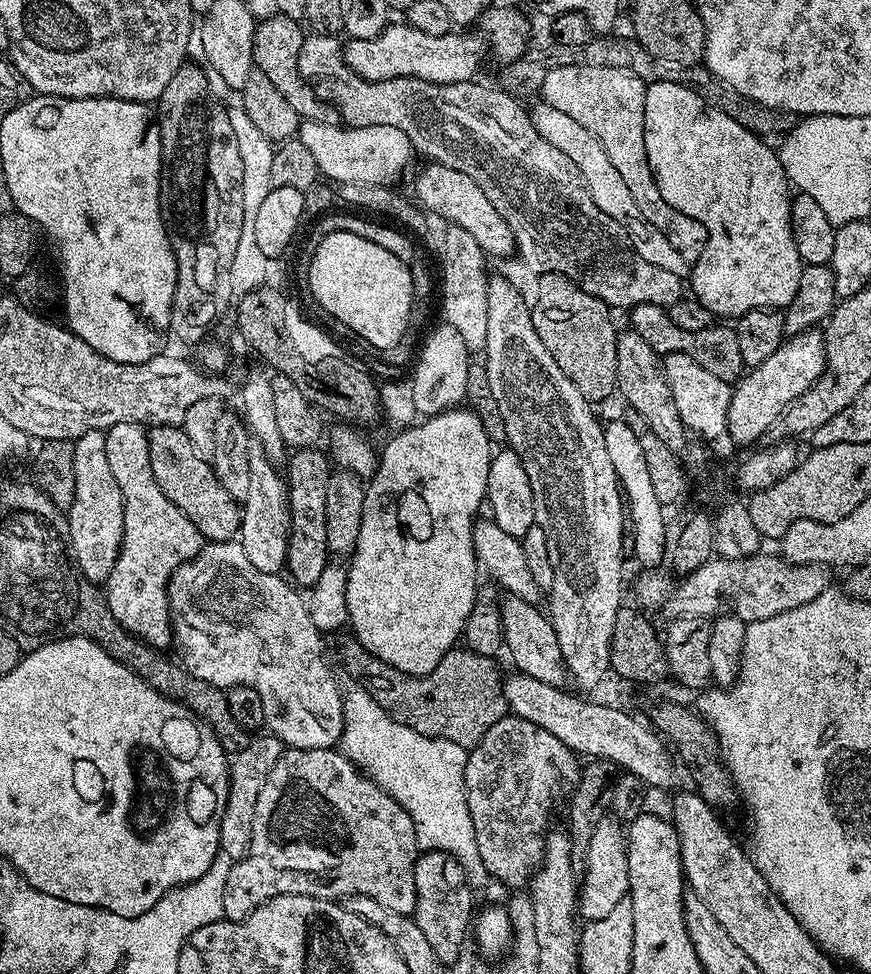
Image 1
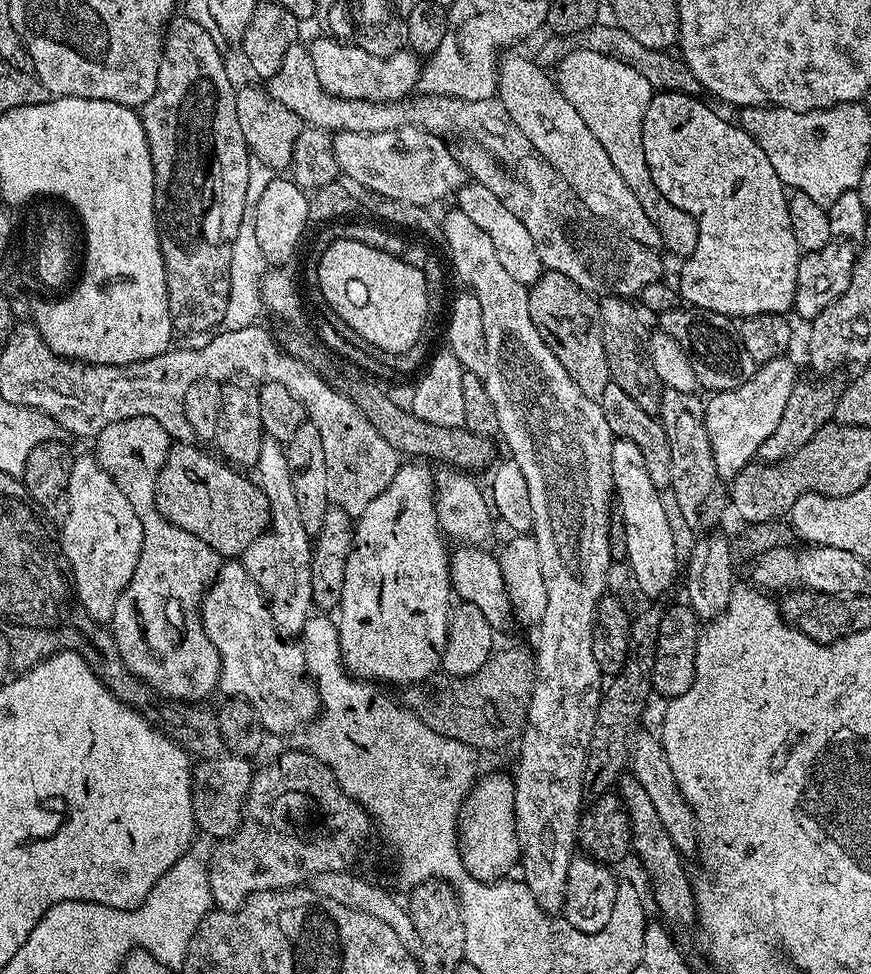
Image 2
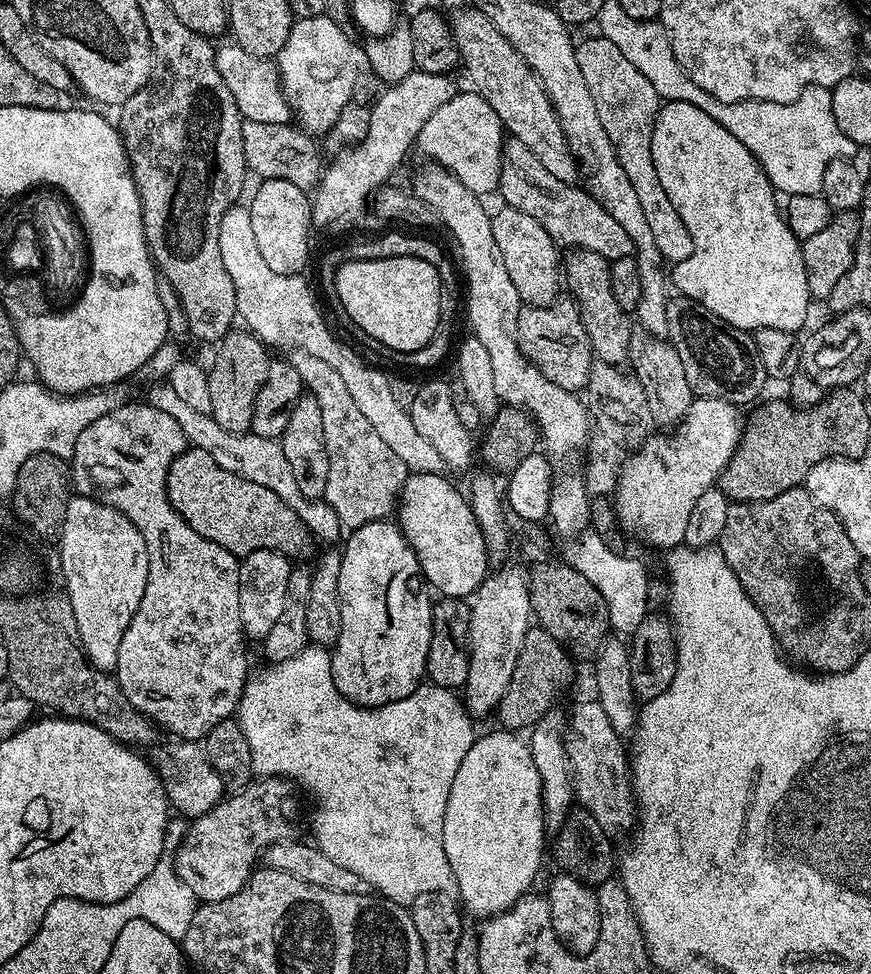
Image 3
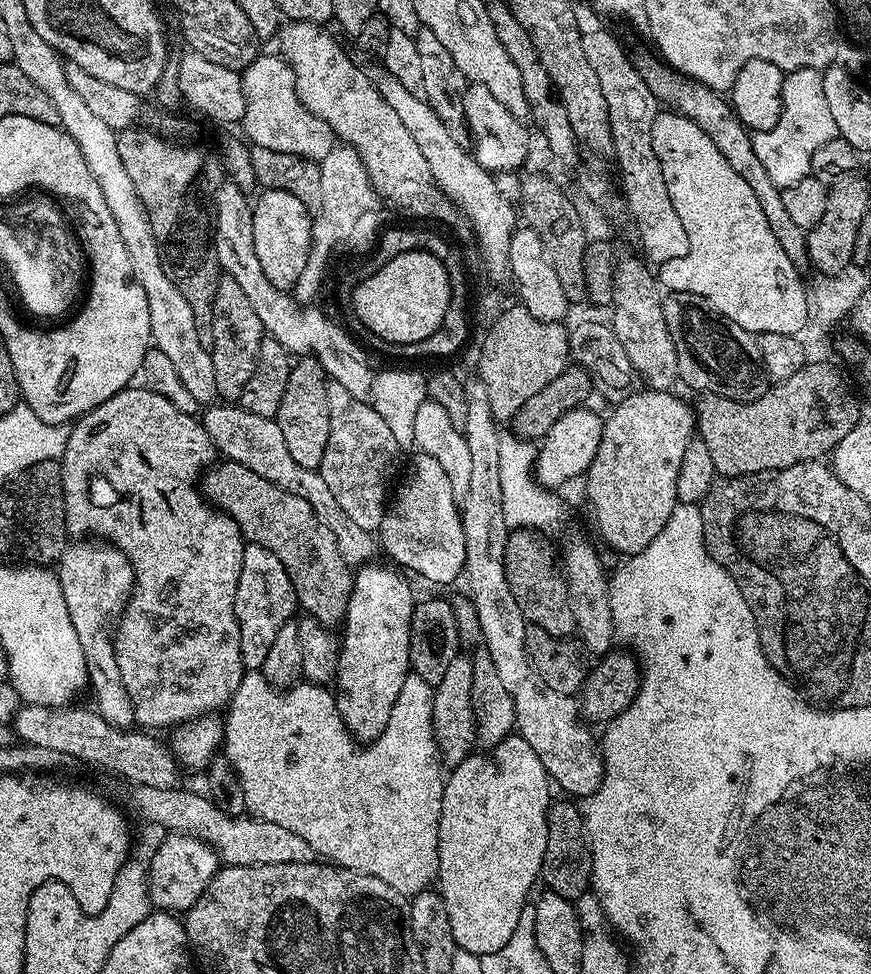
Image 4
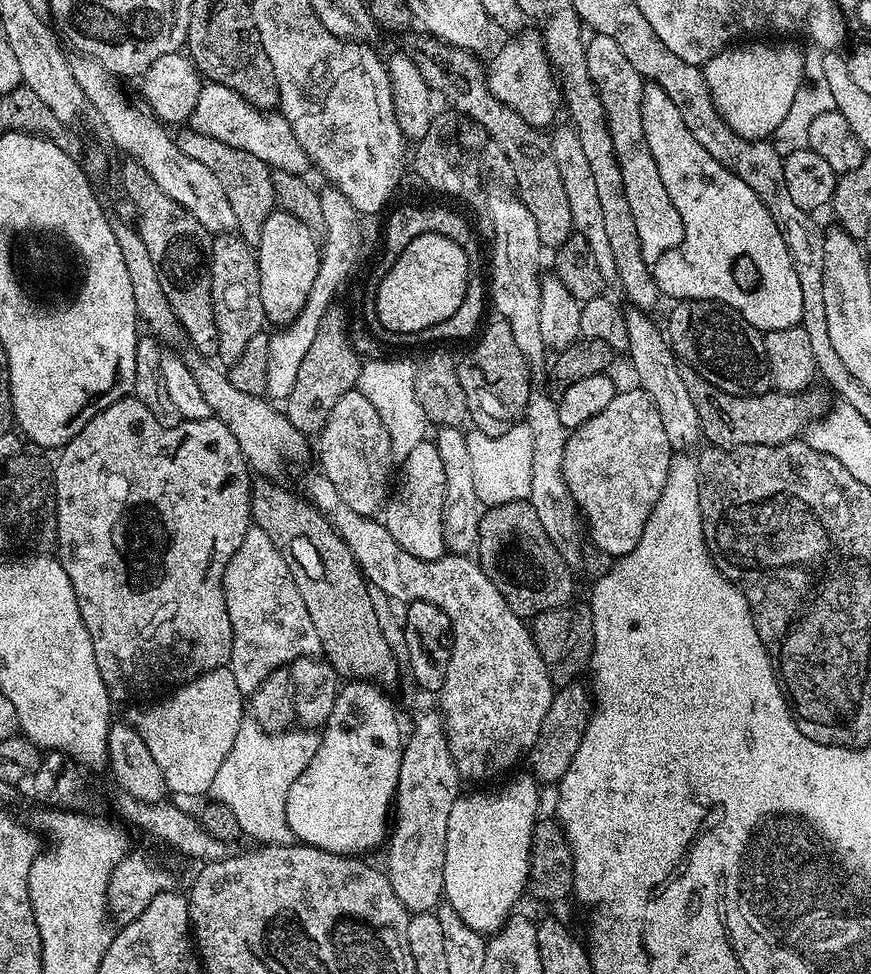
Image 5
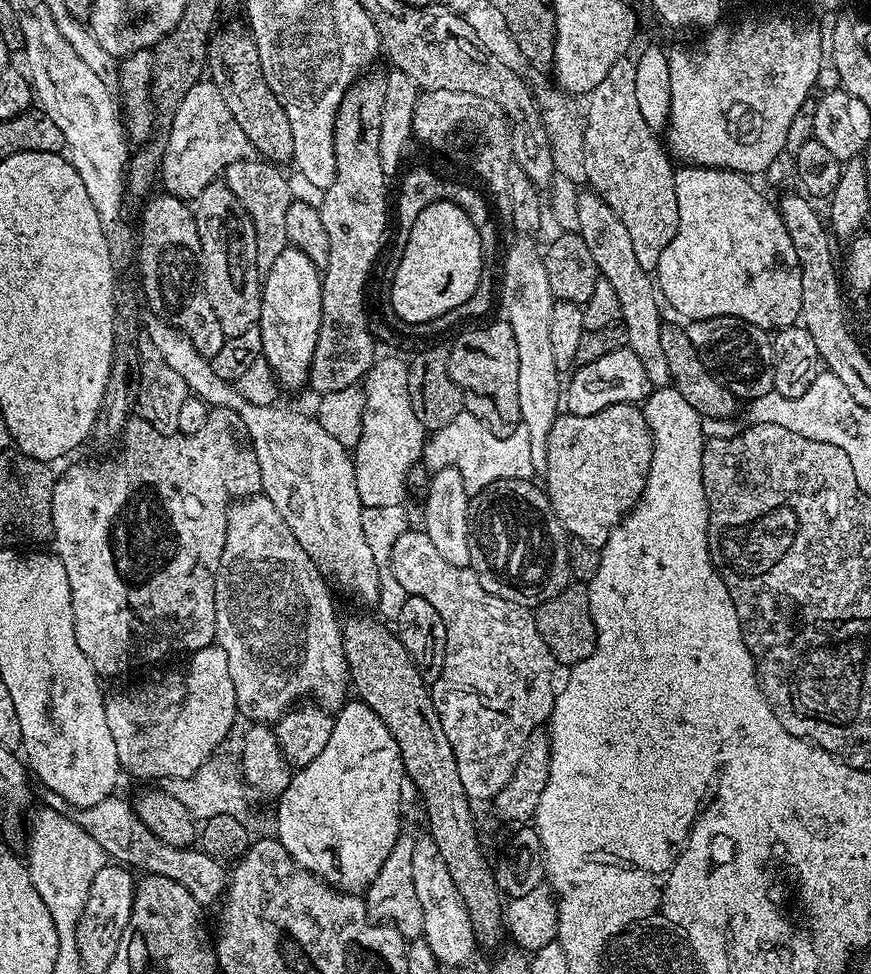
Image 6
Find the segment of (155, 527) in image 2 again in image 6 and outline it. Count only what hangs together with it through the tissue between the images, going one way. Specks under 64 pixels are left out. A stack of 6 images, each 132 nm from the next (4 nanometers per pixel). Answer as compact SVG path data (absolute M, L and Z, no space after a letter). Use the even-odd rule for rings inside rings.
M212 408L203 426L196 434L165 434L143 418L129 418L119 437L120 453L116 460L88 460L85 464L72 464L56 477L54 486L54 554L66 566L66 578L70 581L70 598L74 614L74 638L78 638L78 650L86 654L90 666L101 678L120 676L128 672L132 664L152 664L164 660L171 652L191 654L210 646L216 639L216 615L214 614L214 586L222 550L226 546L228 509L237 498L255 496L262 489L262 470L258 470L258 454L250 442L246 422L234 410Z

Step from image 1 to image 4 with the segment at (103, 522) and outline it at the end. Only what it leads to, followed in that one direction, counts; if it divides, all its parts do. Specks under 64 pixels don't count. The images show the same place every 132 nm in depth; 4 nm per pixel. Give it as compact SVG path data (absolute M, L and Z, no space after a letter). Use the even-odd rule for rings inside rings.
M80 538L65 548L58 562L58 575L70 622L74 622L78 642L82 645L82 655L86 657L88 688L96 699L95 711L110 726L131 729L136 724L134 706L130 702L130 694L126 694L122 674L118 671L112 638L120 613L132 597L132 585L136 583L132 562L112 544Z

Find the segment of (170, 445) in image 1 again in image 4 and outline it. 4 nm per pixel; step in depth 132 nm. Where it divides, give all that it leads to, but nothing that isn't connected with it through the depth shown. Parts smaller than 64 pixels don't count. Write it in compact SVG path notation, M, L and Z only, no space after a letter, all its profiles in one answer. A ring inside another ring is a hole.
M224 458L213 463L202 476L202 495L209 504L225 512L240 527L245 541L257 544L270 550L282 562L286 574L292 583L297 605L304 608L311 619L335 629L348 613L348 603L352 593L353 569L342 558L338 551L338 542L334 542L334 534L330 534L330 526L320 520L320 516L306 502L306 498L298 498L298 494L290 494L290 490L282 490L282 486L274 486L274 482L266 482L262 474L254 474L247 463L239 464L239 459Z

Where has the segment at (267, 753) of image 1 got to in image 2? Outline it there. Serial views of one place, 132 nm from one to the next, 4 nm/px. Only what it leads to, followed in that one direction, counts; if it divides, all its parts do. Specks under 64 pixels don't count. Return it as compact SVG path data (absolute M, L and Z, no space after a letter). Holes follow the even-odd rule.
M225 754L213 760L201 759L194 768L192 805L197 829L213 836L213 841L227 840L236 835L244 820L244 807L250 794L254 775L253 761L246 756Z

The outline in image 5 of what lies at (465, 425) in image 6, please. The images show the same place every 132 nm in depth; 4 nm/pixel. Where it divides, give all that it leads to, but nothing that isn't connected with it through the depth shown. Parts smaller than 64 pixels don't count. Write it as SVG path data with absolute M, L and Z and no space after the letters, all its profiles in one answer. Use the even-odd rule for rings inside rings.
M527 422L516 424L506 434L487 436L475 430L467 433L470 450L470 470L474 474L474 490L481 505L505 504L515 500L528 500L530 478L534 470L534 438Z

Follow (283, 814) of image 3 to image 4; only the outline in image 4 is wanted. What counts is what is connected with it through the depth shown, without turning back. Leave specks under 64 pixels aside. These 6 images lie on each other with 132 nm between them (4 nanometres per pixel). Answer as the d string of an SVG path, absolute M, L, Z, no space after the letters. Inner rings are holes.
M169 832L163 838L165 840L157 846L152 860L147 861L148 898L153 905L159 906L163 911L183 914L194 906L194 902L198 902L198 898L204 893L204 887L216 877L218 857L212 847L193 836L184 836L180 832Z

